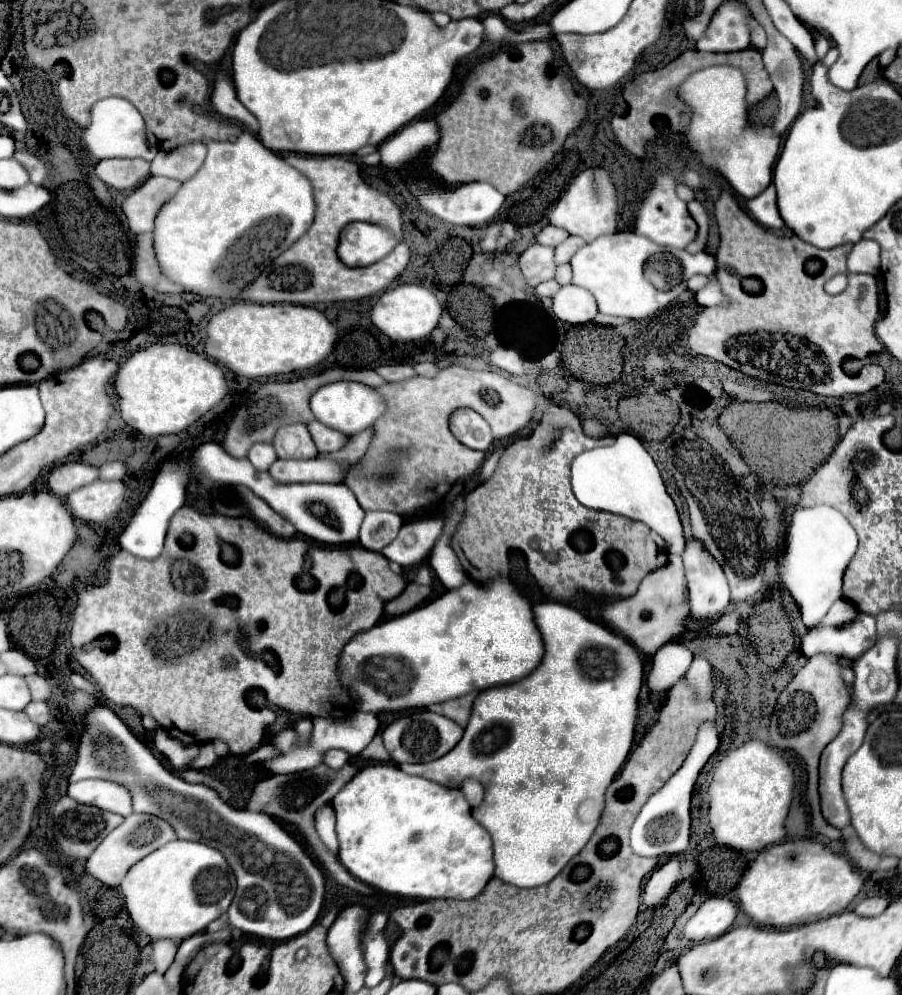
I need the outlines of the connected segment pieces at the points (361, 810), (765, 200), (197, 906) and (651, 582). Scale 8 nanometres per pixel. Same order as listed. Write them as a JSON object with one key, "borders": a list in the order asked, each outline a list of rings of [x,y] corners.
{"borders":[[[[370,764],[334,796],[332,806],[338,818],[338,858],[348,872],[364,884],[410,898],[470,900],[478,896],[494,876],[492,838],[472,818],[472,808],[458,788],[446,788],[426,778],[408,776],[394,764]]],[[[768,186],[762,194],[758,194],[756,198],[746,202],[746,208],[750,212],[750,216],[762,224],[764,228],[784,228],[784,222],[778,214],[778,206],[776,206],[776,190],[774,186]]],[[[172,840],[132,866],[120,882],[120,892],[132,922],[150,938],[186,940],[228,910],[236,892],[236,878],[218,850],[202,842]]],[[[672,554],[668,562],[650,572],[644,582],[640,584],[638,592],[630,598],[614,600],[604,604],[602,616],[606,624],[610,624],[614,630],[622,632],[626,638],[632,640],[632,644],[644,654],[654,656],[654,652],[664,644],[674,640],[676,636],[682,636],[686,632],[686,620],[688,616],[688,600],[686,600],[686,578],[684,578],[684,566],[682,558],[678,554]]]]}

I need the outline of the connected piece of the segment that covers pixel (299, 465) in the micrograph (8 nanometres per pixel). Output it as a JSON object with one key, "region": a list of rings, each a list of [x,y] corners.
{"region":[[[328,458],[312,460],[276,460],[270,470],[276,482],[344,482],[344,472],[340,466]]]}

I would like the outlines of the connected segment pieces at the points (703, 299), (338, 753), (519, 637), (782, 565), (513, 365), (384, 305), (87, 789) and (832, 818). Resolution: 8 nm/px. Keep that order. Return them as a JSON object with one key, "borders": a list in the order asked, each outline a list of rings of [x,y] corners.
{"borders":[[[[714,274],[708,276],[708,284],[696,292],[696,302],[704,308],[708,308],[708,306],[726,306],[728,304],[728,298],[722,292],[722,288],[720,288]]],[[[332,749],[330,752],[326,752],[326,756],[324,756],[324,764],[330,766],[330,768],[334,768],[334,770],[340,770],[340,766],[348,764],[350,758],[352,758],[352,756],[350,756],[346,750]]],[[[498,578],[498,580],[492,580],[492,582],[466,582],[464,586],[444,592],[442,596],[434,598],[432,602],[428,602],[424,606],[418,606],[418,608],[414,608],[414,610],[410,610],[402,616],[396,616],[392,620],[384,620],[384,622],[372,626],[370,630],[358,632],[342,648],[342,654],[340,654],[340,660],[338,660],[338,676],[340,676],[340,684],[358,702],[358,710],[380,714],[380,712],[398,712],[398,710],[408,710],[408,708],[426,708],[430,704],[440,704],[440,702],[446,702],[446,700],[454,700],[454,698],[460,698],[464,694],[470,694],[470,692],[480,692],[480,690],[486,690],[486,688],[492,688],[492,686],[522,680],[524,676],[528,676],[540,664],[542,656],[544,656],[544,644],[542,644],[538,628],[534,626],[532,602],[528,598],[524,598],[520,594],[520,590],[516,586],[512,586],[508,580]]],[[[832,506],[796,508],[784,536],[784,550],[778,554],[778,586],[798,604],[806,628],[814,628],[842,596],[842,576],[856,554],[858,536],[846,516]]],[[[498,348],[490,354],[490,364],[498,366],[508,374],[524,374],[522,358],[514,348]]],[[[400,284],[400,286],[388,288],[378,298],[378,302],[370,310],[370,320],[392,342],[414,342],[430,336],[430,332],[436,328],[440,320],[442,310],[444,310],[442,304],[438,302],[436,294],[430,288],[420,284]]],[[[80,780],[80,782],[70,784],[66,794],[80,804],[96,806],[100,810],[108,810],[108,812],[114,812],[114,814],[120,814],[120,816],[132,814],[130,792],[116,782]]],[[[852,700],[850,706],[844,710],[842,714],[842,728],[840,734],[836,736],[836,740],[832,740],[820,760],[820,806],[822,806],[822,814],[826,818],[828,824],[836,826],[836,828],[844,828],[850,824],[850,814],[848,814],[848,806],[846,800],[842,796],[842,768],[846,764],[846,760],[862,746],[860,742],[860,710],[852,710]]]]}

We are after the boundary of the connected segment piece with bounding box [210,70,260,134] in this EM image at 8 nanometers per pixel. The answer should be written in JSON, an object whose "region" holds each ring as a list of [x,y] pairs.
{"region":[[[216,70],[216,80],[214,80],[214,90],[210,94],[210,106],[216,114],[242,122],[244,126],[248,126],[252,132],[258,134],[260,126],[256,122],[256,118],[236,100],[232,82],[228,78],[228,74],[224,70]]]}

